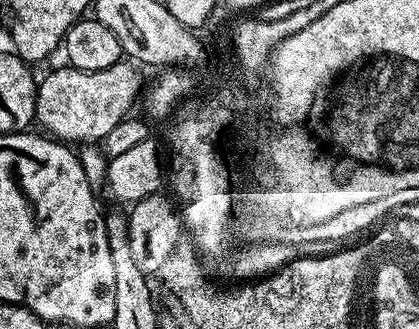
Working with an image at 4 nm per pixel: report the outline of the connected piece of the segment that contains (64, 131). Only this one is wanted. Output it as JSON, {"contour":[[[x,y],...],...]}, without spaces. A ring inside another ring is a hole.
{"contour":[[[121,60],[114,66],[100,71],[82,71],[71,65],[63,65],[48,73],[37,83],[35,100],[35,121],[40,124],[43,131],[51,137],[68,144],[92,144],[110,135],[116,126],[123,120],[132,104],[139,99],[142,89],[142,76],[140,71],[131,61]]]}

